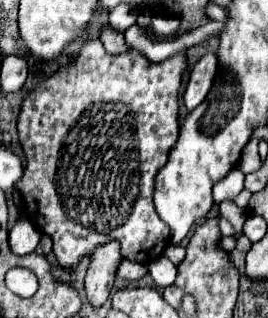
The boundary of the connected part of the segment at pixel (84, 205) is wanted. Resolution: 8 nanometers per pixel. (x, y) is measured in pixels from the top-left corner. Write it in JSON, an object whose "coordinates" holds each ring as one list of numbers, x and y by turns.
{"coordinates":[[93,38,75,62,63,66,25,98,17,118,27,156,19,192,29,220,51,236,61,266,77,264,107,240,119,240,123,258,139,264,149,264,163,254,169,244,169,228,153,206,153,178,167,162,167,154,179,136,179,88,185,68,185,52,155,64,137,50,111,56,101,40]]}

